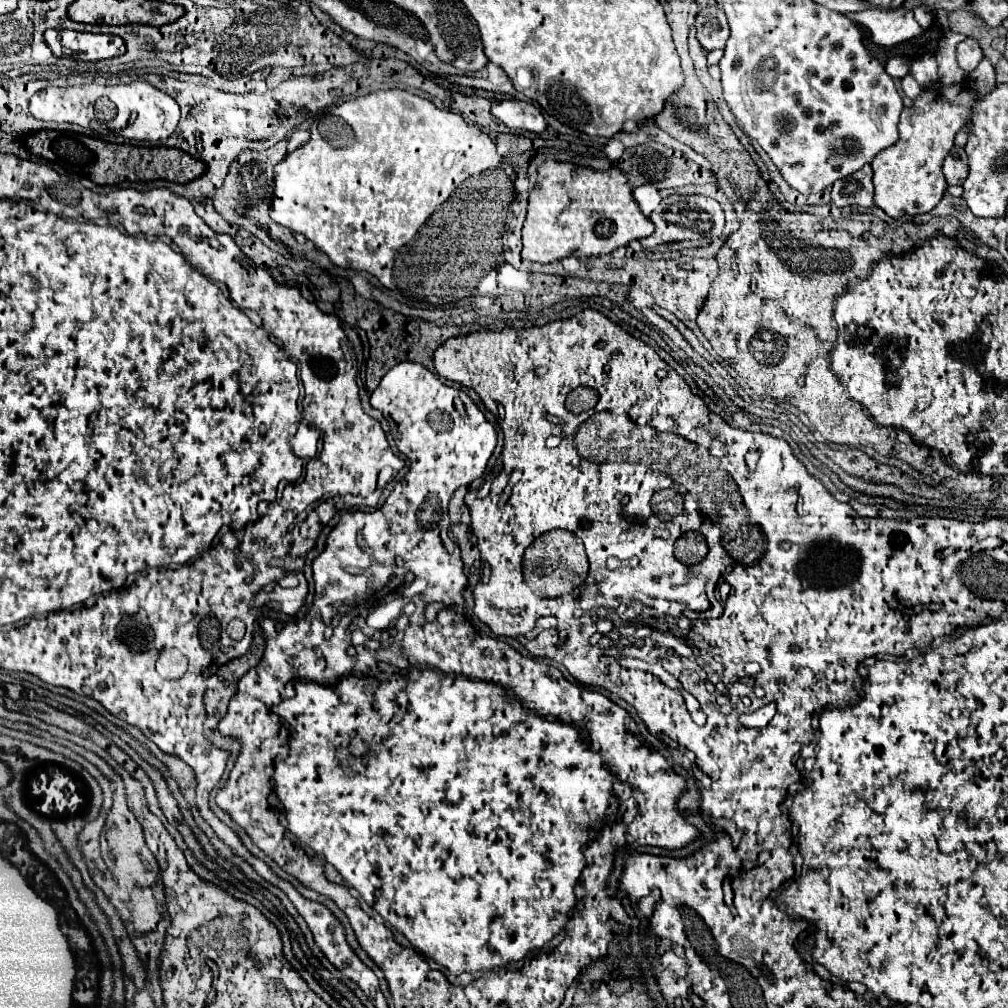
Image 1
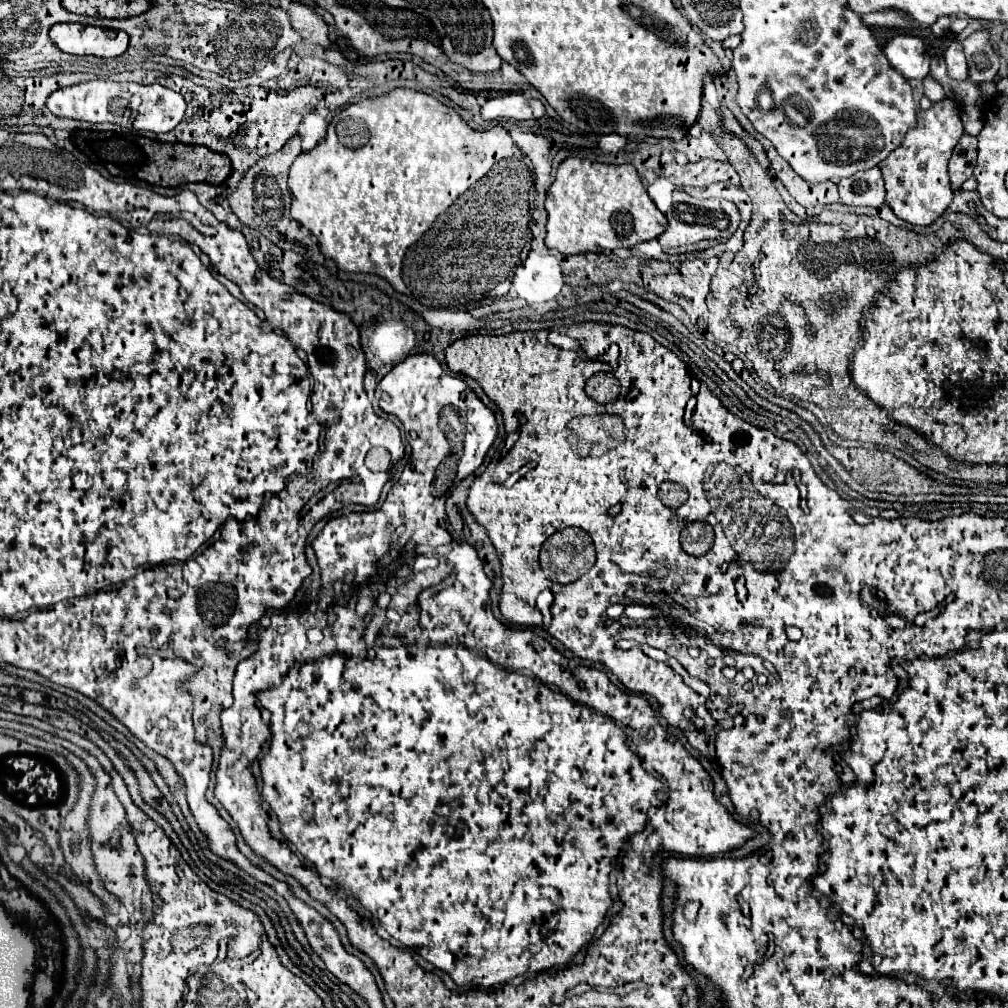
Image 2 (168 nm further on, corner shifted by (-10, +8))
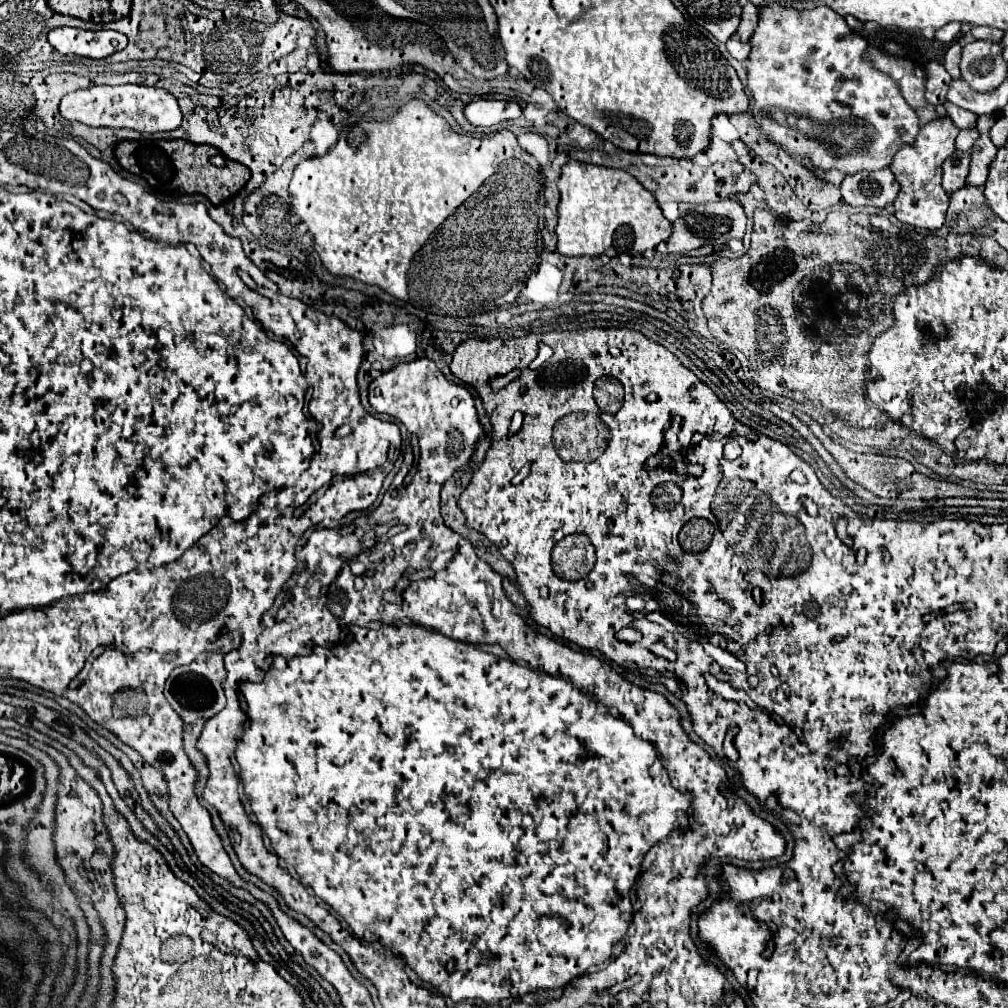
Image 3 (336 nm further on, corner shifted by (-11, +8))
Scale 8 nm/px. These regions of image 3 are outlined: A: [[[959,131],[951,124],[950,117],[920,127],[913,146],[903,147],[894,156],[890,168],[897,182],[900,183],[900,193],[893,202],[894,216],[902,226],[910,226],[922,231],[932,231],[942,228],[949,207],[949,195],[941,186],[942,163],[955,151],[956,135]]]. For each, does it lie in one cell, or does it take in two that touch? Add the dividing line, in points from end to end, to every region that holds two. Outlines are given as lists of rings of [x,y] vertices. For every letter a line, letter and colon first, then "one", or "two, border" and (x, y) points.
A: one

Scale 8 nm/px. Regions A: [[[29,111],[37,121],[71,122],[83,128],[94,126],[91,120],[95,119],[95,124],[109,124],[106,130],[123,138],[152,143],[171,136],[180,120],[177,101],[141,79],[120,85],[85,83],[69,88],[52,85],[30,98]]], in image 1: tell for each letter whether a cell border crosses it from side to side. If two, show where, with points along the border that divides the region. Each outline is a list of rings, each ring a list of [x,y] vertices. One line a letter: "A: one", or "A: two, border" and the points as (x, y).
A: one

